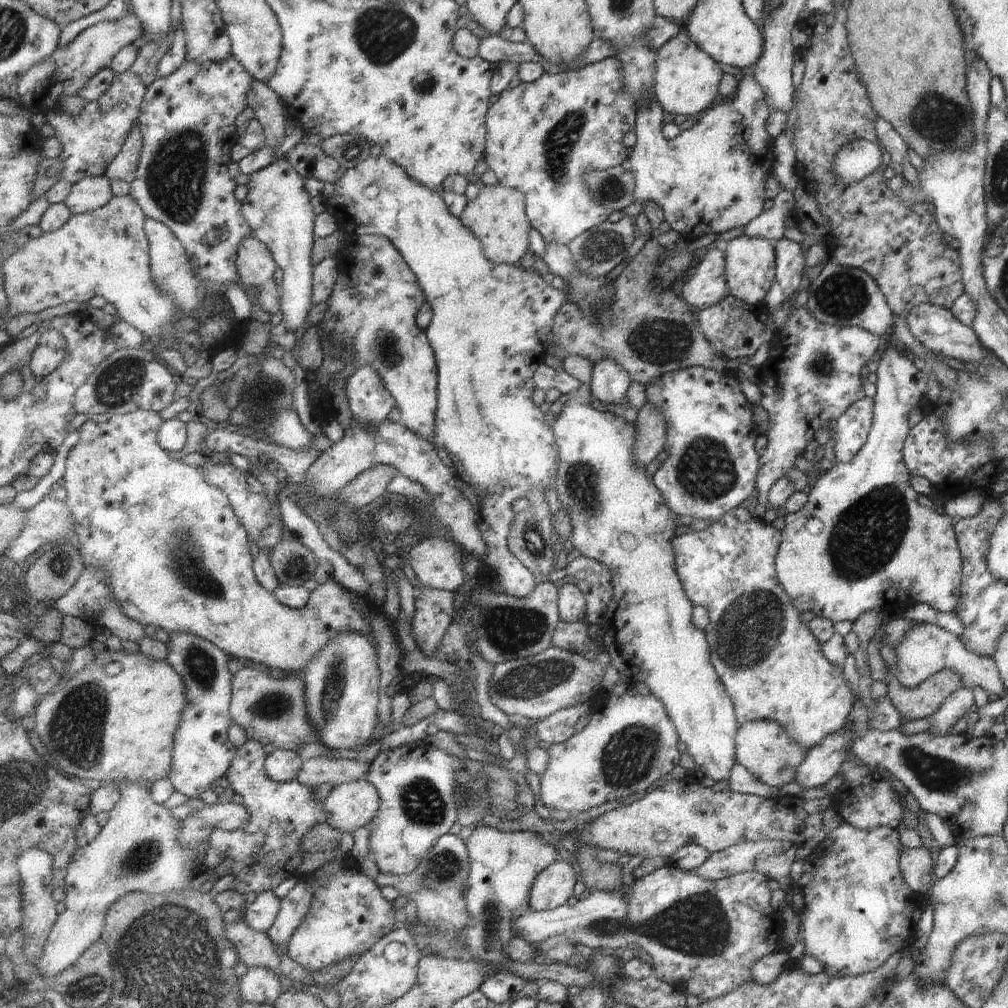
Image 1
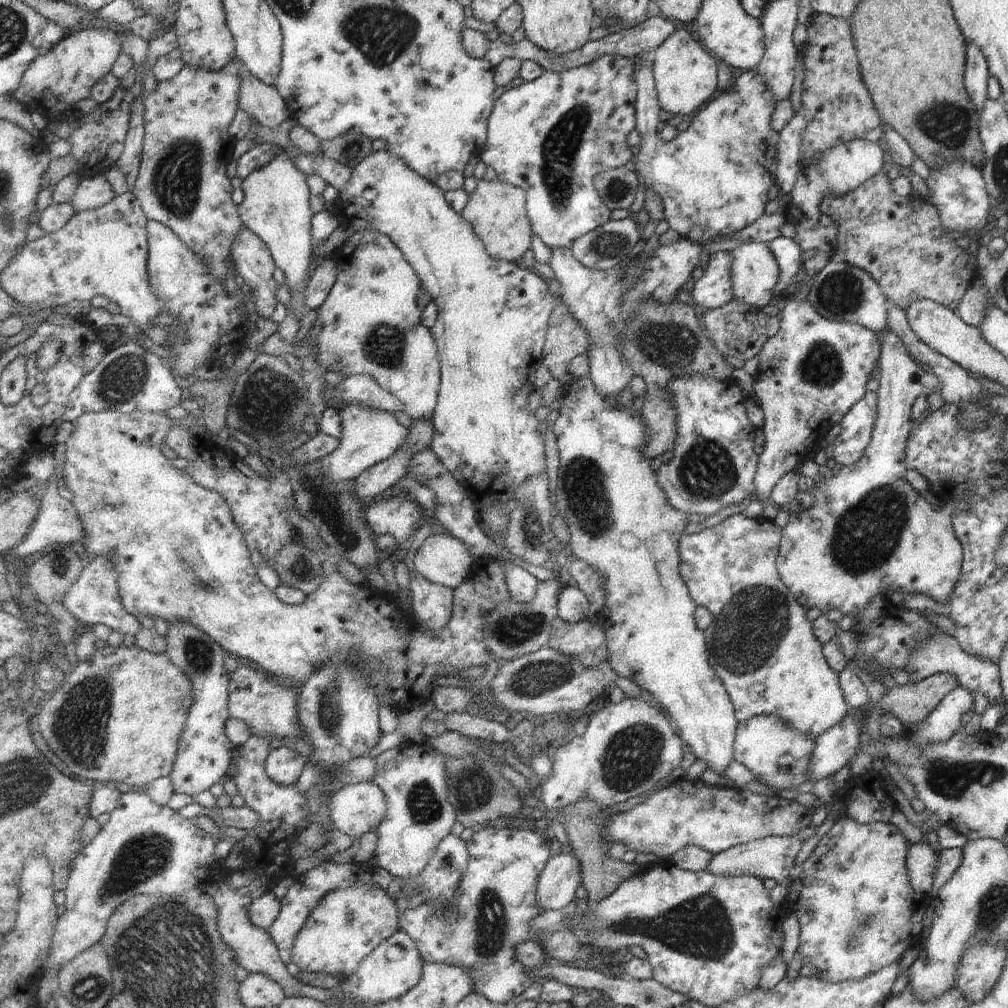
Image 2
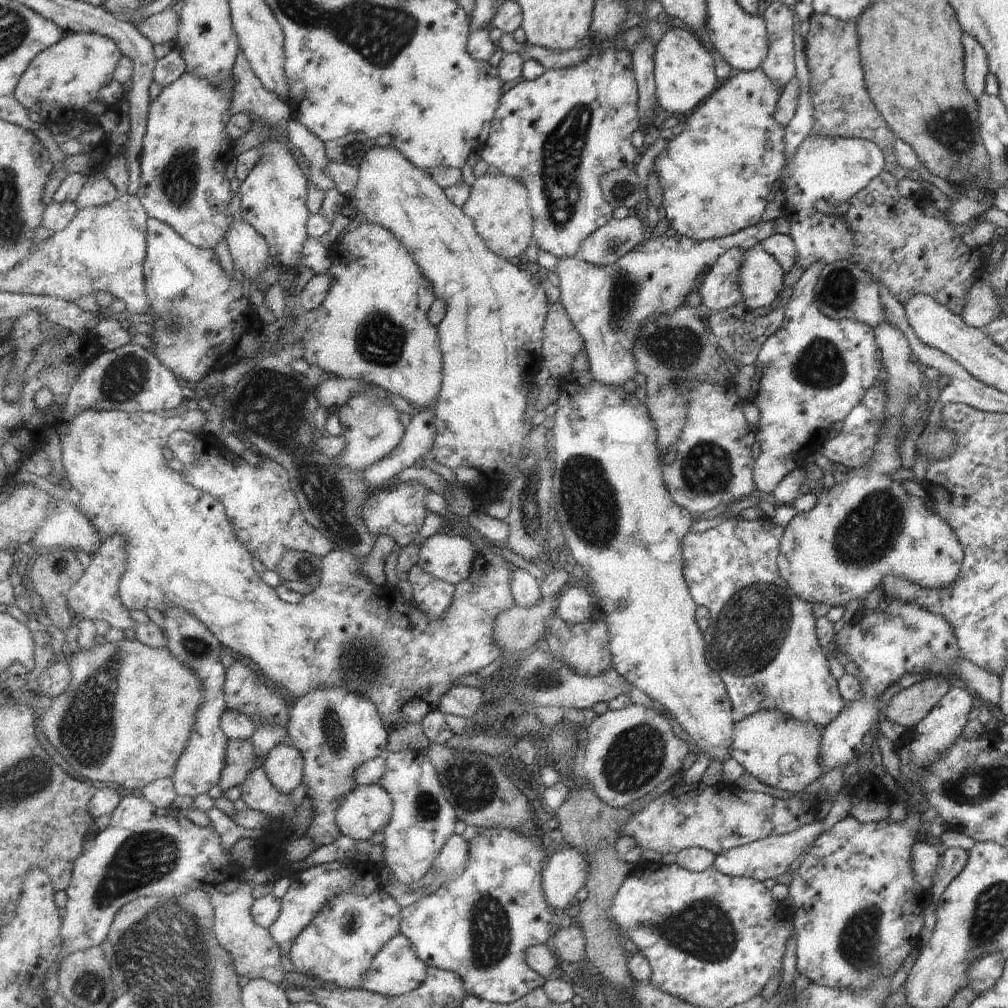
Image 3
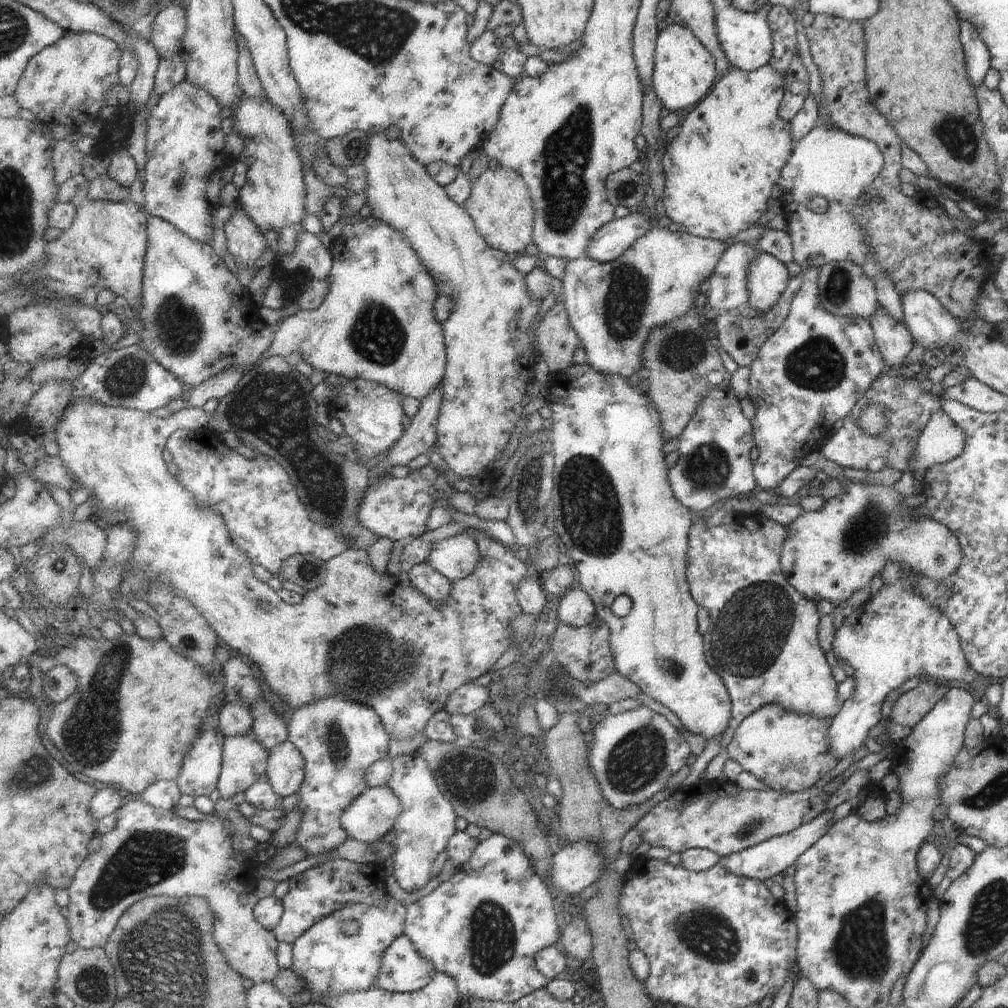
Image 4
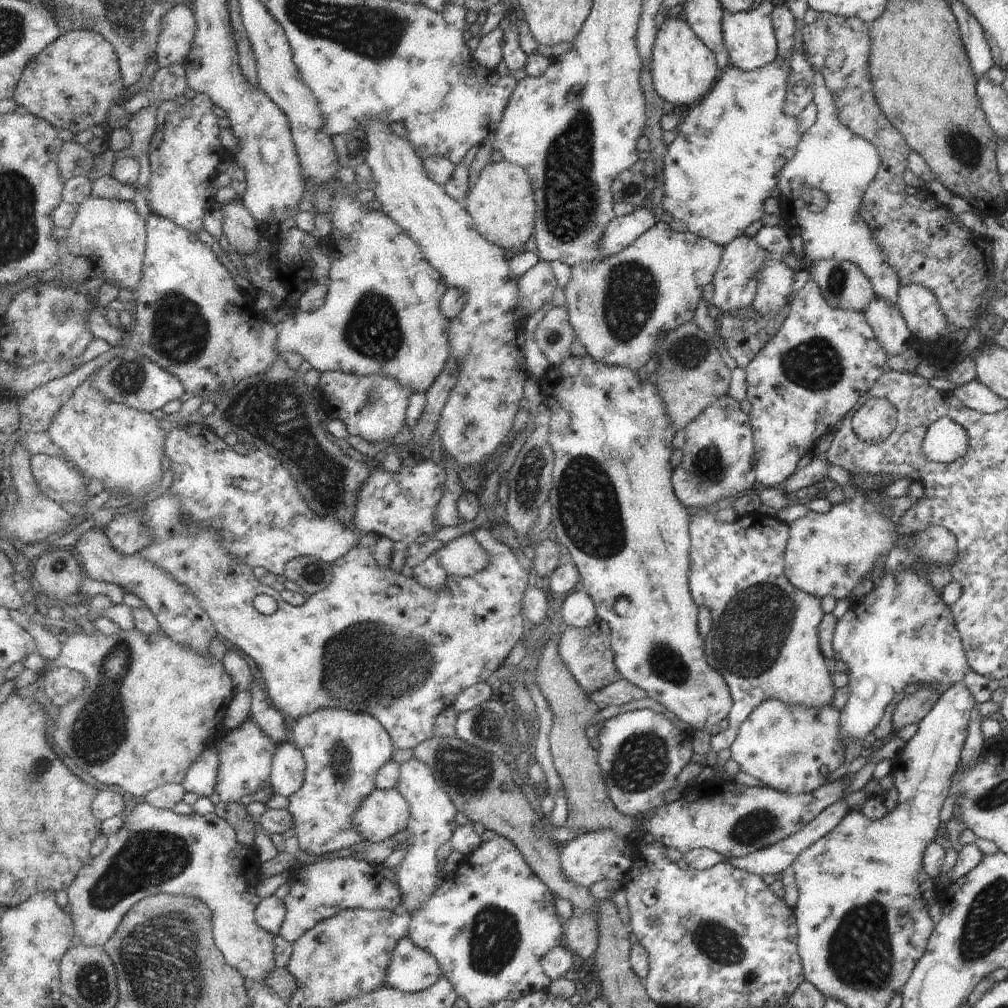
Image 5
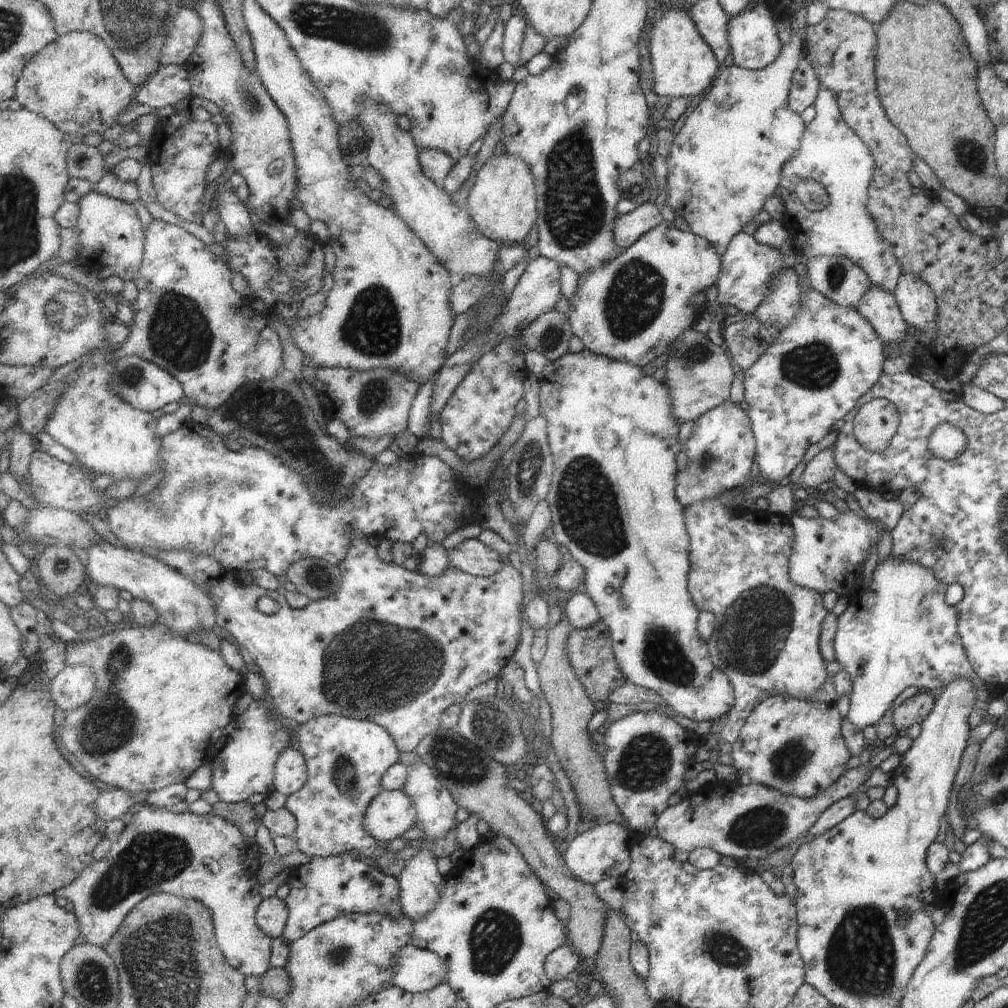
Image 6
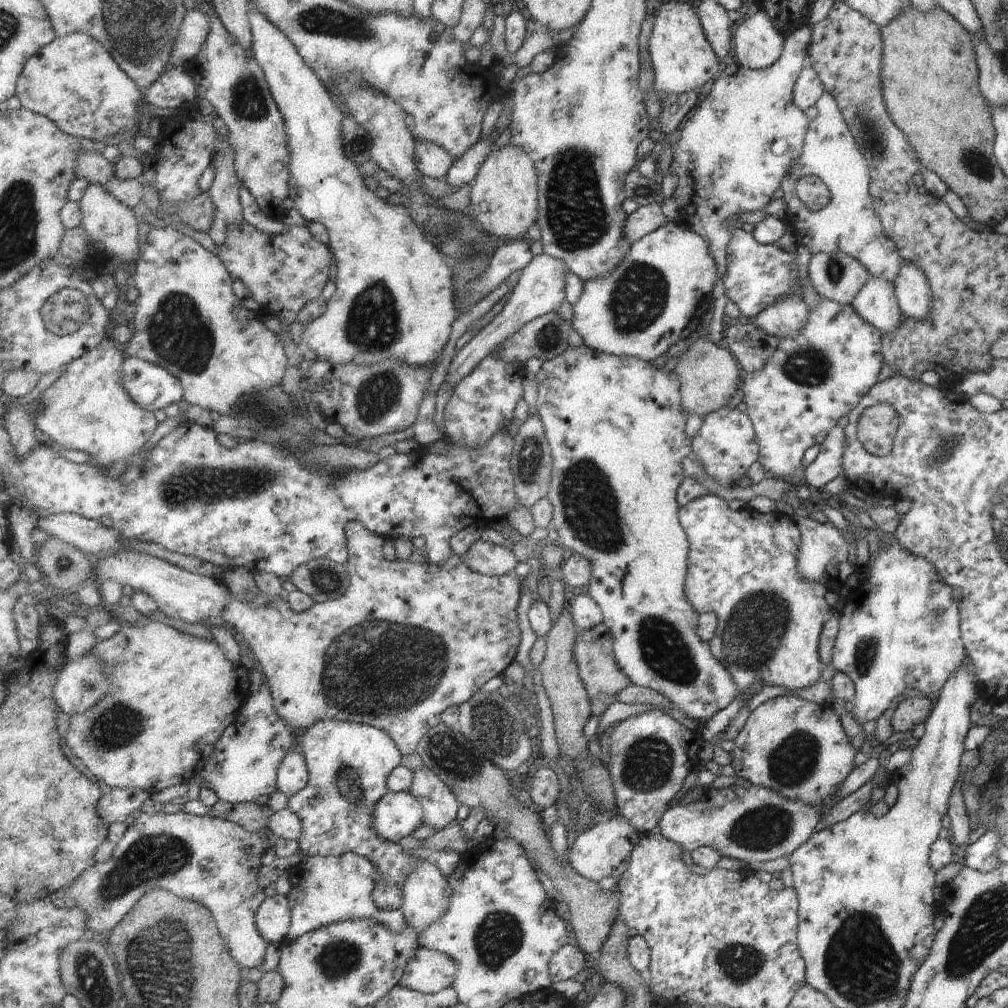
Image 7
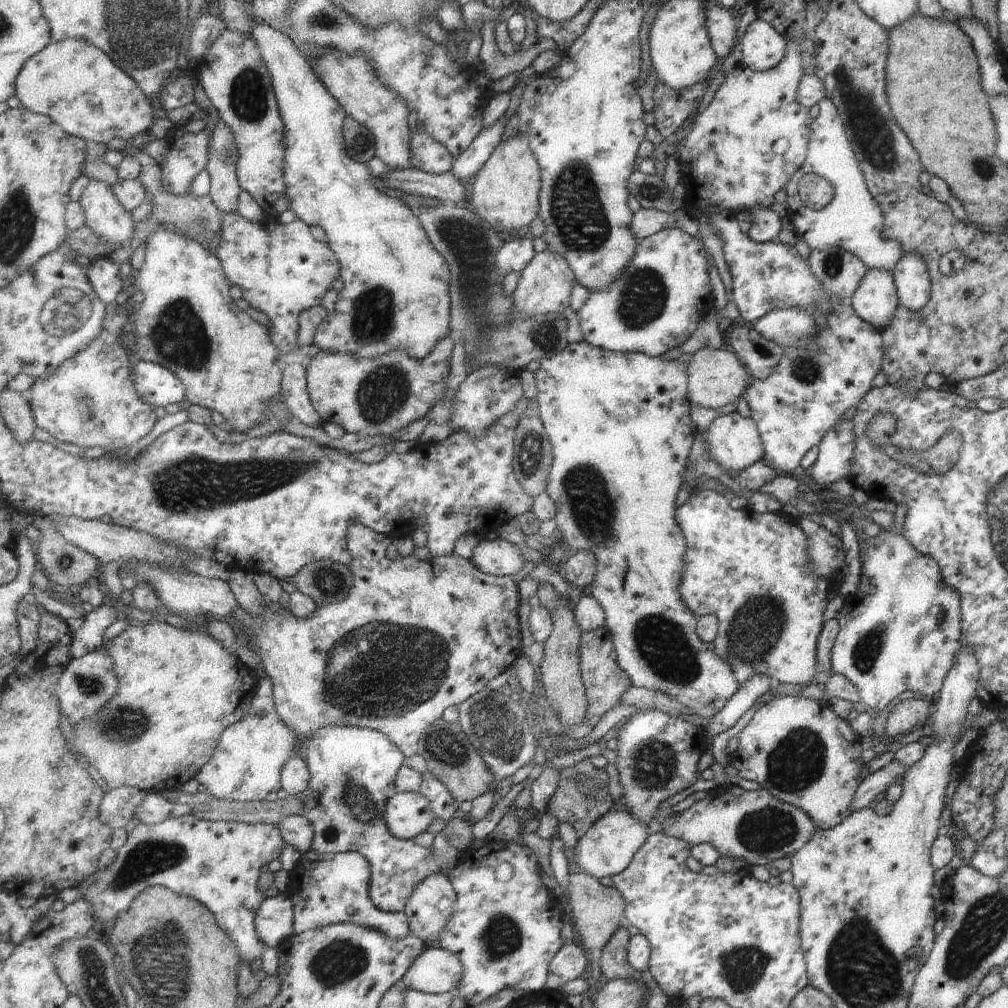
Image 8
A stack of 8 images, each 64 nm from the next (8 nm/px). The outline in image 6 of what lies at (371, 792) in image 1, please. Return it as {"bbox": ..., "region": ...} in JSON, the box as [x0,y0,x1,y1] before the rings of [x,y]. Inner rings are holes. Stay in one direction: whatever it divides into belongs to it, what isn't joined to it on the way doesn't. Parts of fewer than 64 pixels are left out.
{"bbox":[366,789,418,843],"region":[[[385,789],[373,802],[366,814],[366,830],[383,843],[401,838],[418,823],[418,809],[410,796],[402,790]]]}

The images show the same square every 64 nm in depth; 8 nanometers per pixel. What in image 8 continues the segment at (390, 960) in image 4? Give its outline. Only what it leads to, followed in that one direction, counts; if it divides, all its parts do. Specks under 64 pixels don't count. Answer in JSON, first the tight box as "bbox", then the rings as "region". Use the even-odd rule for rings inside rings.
{"bbox":[402,946,464,995],"region":[[[427,946],[402,982],[408,989],[439,995],[457,990],[464,967],[454,953]]]}

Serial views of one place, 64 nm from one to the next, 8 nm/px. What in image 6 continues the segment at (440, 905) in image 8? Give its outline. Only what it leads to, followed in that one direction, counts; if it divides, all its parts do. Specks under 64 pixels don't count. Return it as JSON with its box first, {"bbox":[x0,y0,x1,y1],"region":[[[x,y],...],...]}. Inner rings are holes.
{"bbox":[398,849,446,922],"region":[[[429,849],[420,850],[409,859],[398,879],[404,914],[413,922],[419,922],[433,912],[446,887],[446,878],[439,872],[435,854]]]}

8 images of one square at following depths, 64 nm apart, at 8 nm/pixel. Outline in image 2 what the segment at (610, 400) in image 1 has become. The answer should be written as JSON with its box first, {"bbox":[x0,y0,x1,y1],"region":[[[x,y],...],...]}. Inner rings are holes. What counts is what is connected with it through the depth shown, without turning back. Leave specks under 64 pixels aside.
{"bbox":[549,195,789,396],"region":[[[779,195],[777,202],[779,202],[779,210],[775,214],[763,213],[753,224],[731,236],[718,238],[716,241],[711,240],[711,242],[705,241],[702,244],[695,244],[689,238],[679,237],[675,242],[659,246],[653,256],[647,256],[647,260],[637,259],[638,256],[634,253],[632,257],[623,260],[611,270],[587,268],[568,248],[552,250],[553,256],[549,265],[554,271],[555,278],[559,279],[560,298],[590,336],[591,350],[588,355],[591,365],[590,376],[595,388],[603,396],[619,396],[627,386],[630,386],[635,376],[634,369],[623,356],[623,336],[627,336],[627,328],[631,328],[635,316],[643,312],[647,300],[657,300],[663,303],[663,306],[675,304],[679,302],[676,300],[677,292],[681,289],[689,290],[693,281],[691,270],[695,264],[702,264],[715,252],[735,250],[739,244],[766,243],[777,238],[780,235],[779,228],[786,222],[784,214],[789,196]]]}

